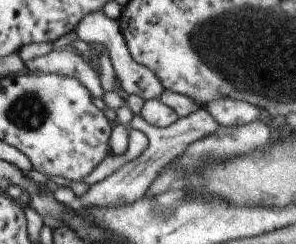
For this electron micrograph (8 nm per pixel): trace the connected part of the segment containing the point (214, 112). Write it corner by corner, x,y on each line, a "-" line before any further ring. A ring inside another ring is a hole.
232,97
211,100
200,108
208,112
220,127
238,127
262,118
262,112
257,111
251,103

